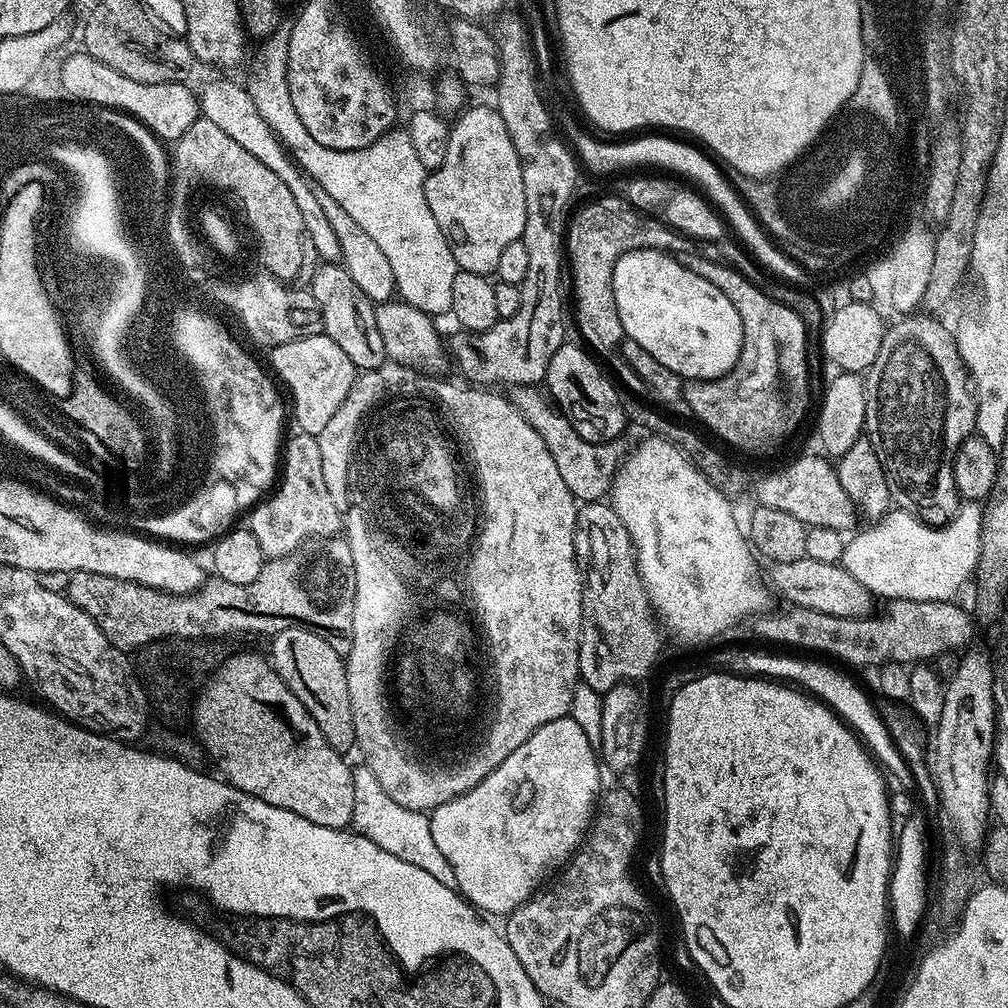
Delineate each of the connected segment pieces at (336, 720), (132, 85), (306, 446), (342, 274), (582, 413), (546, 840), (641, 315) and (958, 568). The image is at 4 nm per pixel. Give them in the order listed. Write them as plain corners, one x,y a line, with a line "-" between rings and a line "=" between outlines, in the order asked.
287,628
275,633
271,640
270,663
282,682
286,682
298,702
306,706
318,730
322,730
322,738
326,738
326,742
330,742
336,752
347,753
347,748
351,749
355,745
356,735
354,714
350,710
350,690
346,686
345,657
341,649
310,628
=
78,58
66,69
68,88
73,88
76,96
89,96
98,100
104,106
119,109
122,112
137,112
141,123
145,124
152,133
164,142
175,142
180,139
195,120
201,119
200,101
195,91
191,92
187,83
179,84
147,84
134,82
134,78
126,78
126,74
118,74
118,70
110,70
97,60
86,62
=
295,435
289,440
287,437
282,475
274,491
251,509
249,520
246,520
247,527
251,528
254,538
258,538
258,546
262,546
268,558
293,555
307,540
316,540
319,536
335,537
339,533
336,531
342,528
342,508
330,498
330,489
322,475
322,454
318,454
316,437
=
324,262
319,265
311,273
312,276
312,288
310,287
310,296
311,299
314,301
315,307
320,309
320,322
322,325
322,332
323,335
328,336
334,342
338,342
338,347
342,349
344,353
346,353
346,358
350,358
350,362
354,362
354,366
358,370
380,370
383,369
386,364
386,357
384,354
384,347
382,346
382,337
378,335
378,326
374,323
374,304
373,301
368,300
366,298
366,294
362,294
362,290
358,290
358,286
354,286
354,278
350,278
350,274
343,266
336,262
=
565,342
554,354
554,358
550,358
546,392
564,413
564,417
572,423
574,430
586,438
586,442
606,444
623,434
626,417
616,393
616,384
608,381
609,373
603,367
600,369
595,359
597,357
587,347
576,342
=
567,715
534,730
534,734
530,734
530,738
526,738
526,742
522,742
522,746
518,746
498,770
490,770
478,786
433,808
430,834
434,834
434,843
454,870
460,895
481,913
493,912
500,918
507,917
509,912
522,907
536,895
545,883
543,880
551,872
559,873
584,843
602,792
600,770
602,764
597,749
590,738
582,734
582,726
=
653,248
622,254
614,265
612,302
618,310
618,318
622,318
625,337
638,342
642,350
654,354
666,370
674,370
685,382
722,379
738,362
743,328
734,303
714,283
688,270
675,255
=
976,502
961,503
956,511
956,517
948,524
933,526
924,524
916,516
911,516
906,510
893,507
875,521
873,528
868,528
865,532
860,532
856,537
849,539
844,546
842,563
854,578
866,590
871,592
873,597
881,601
890,600
921,600
930,602
931,600
951,601
960,592
960,587
964,583
973,579
976,563
980,557
980,535
982,534
982,524
984,522
984,508

